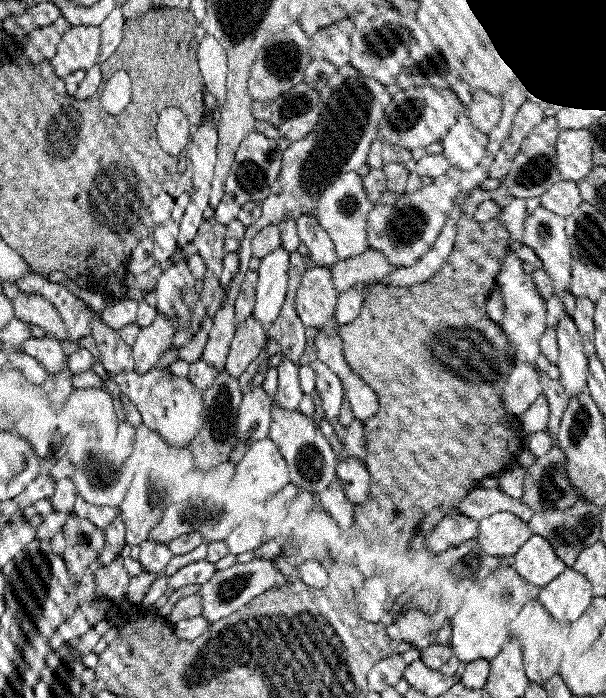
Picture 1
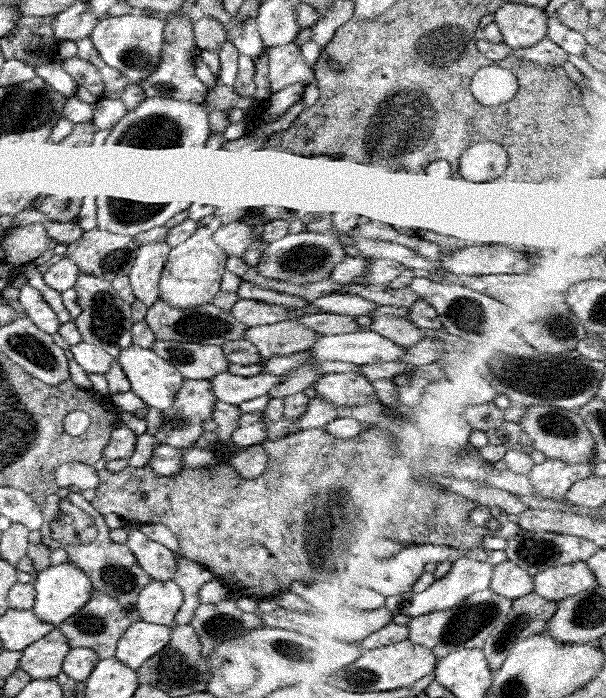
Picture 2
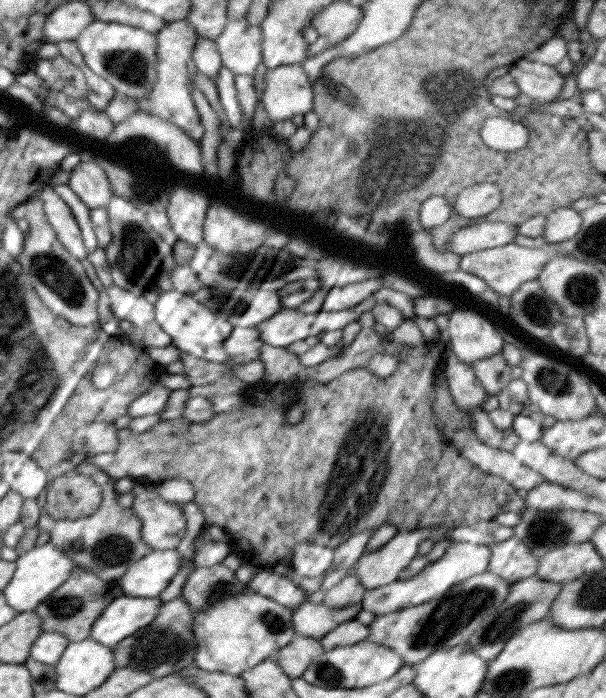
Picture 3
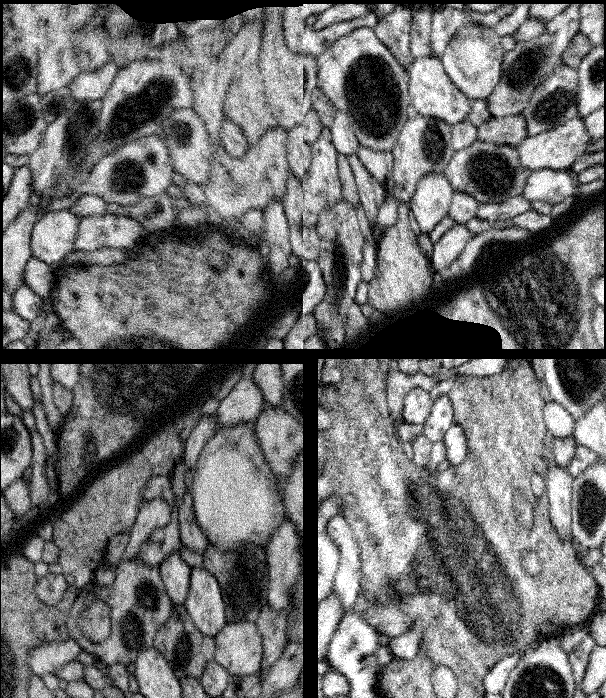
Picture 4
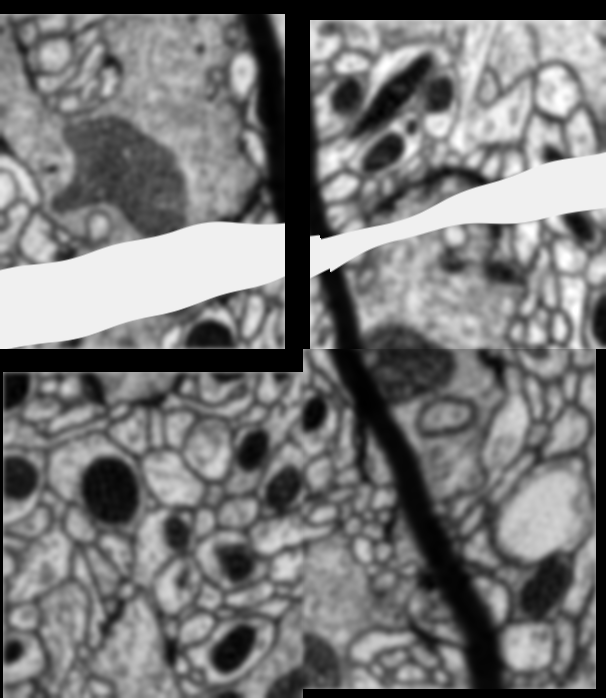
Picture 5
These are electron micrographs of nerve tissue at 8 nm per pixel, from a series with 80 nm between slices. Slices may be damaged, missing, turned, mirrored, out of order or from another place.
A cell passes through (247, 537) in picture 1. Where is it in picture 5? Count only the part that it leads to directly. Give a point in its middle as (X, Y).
(291, 564)

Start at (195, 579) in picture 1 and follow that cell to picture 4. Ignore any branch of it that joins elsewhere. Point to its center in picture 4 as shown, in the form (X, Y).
(453, 243)

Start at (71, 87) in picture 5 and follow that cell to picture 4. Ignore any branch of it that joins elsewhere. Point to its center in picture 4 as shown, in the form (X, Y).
(439, 420)

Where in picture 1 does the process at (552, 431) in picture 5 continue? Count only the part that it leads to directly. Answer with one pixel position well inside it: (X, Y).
(573, 359)

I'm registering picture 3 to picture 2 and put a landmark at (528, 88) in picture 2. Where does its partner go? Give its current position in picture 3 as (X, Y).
(542, 141)

